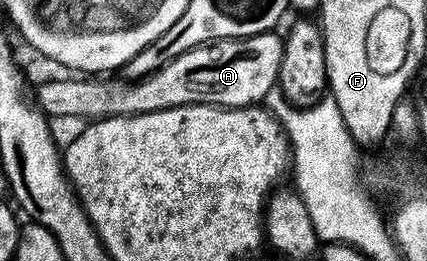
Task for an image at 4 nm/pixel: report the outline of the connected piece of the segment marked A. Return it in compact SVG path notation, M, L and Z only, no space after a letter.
M269 32L266 34L255 34L254 36L246 36L245 38L217 38L214 42L205 42L202 46L195 46L190 48L186 52L182 52L177 58L172 58L171 61L166 63L162 68L154 71L152 74L147 74L140 79L123 80L116 78L118 76L106 76L104 80L67 80L67 78L61 78L59 80L48 81L37 85L36 92L36 104L37 107L49 117L54 116L90 116L89 118L101 118L101 117L120 117L122 115L130 114L143 114L150 111L158 111L174 106L190 106L193 104L211 104L213 106L251 106L253 104L263 103L266 92L270 92L274 89L274 85L280 76L280 61L282 60L282 52L284 51L284 39L279 33Z

